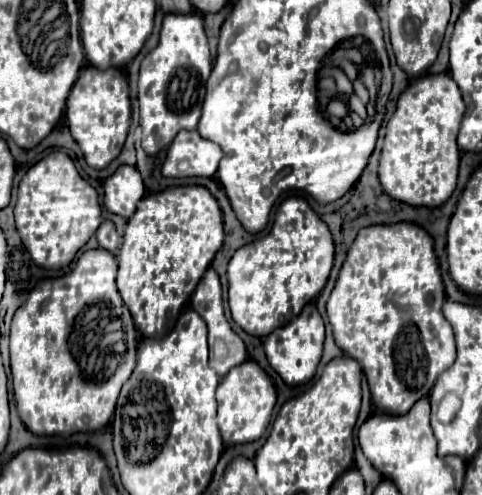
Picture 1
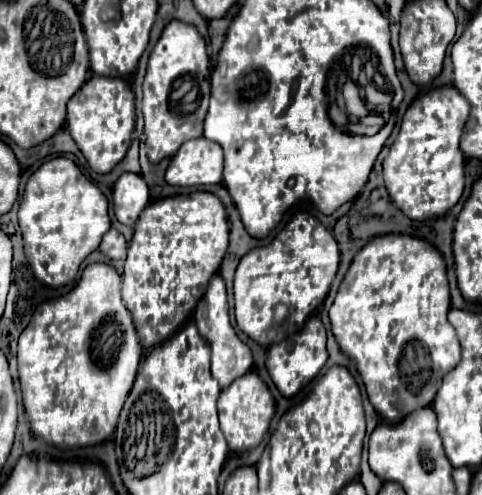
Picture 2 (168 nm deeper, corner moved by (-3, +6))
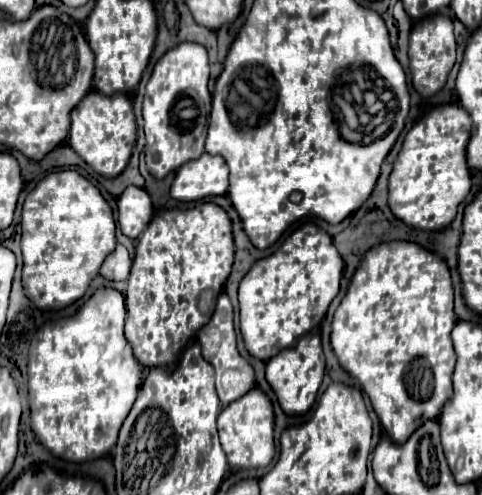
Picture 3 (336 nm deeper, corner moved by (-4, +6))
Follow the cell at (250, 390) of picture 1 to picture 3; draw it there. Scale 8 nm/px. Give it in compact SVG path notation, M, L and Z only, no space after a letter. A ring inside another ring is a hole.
M254 387L246 397L234 401L234 405L222 407L218 415L218 431L222 449L228 455L230 467L236 469L250 469L250 467L266 467L274 457L274 411L272 401L268 395Z

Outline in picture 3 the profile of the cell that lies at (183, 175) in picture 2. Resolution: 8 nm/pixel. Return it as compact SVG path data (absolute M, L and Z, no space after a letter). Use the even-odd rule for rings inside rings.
M202 153L202 157L188 161L176 171L170 195L178 201L198 201L210 195L224 195L228 191L226 161L218 155Z

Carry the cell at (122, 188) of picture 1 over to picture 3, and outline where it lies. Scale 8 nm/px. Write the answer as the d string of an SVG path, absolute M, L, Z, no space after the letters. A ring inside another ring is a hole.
M128 185L118 197L118 221L122 233L136 239L152 219L152 201L146 189Z

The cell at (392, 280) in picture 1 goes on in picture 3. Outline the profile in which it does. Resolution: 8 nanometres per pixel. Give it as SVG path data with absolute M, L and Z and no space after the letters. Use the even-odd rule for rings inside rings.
M388 241L366 251L334 313L330 341L340 365L360 381L384 431L394 443L404 443L418 425L426 419L436 419L442 405L450 399L452 373L456 365L450 331L456 321L450 271L440 257L410 241Z

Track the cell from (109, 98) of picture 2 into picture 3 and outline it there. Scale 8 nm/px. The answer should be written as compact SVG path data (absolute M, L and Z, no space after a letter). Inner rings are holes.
M90 91L72 109L68 143L96 173L104 177L120 175L128 165L134 141L136 141L136 117L132 111L132 103L124 93L104 95L98 91Z

